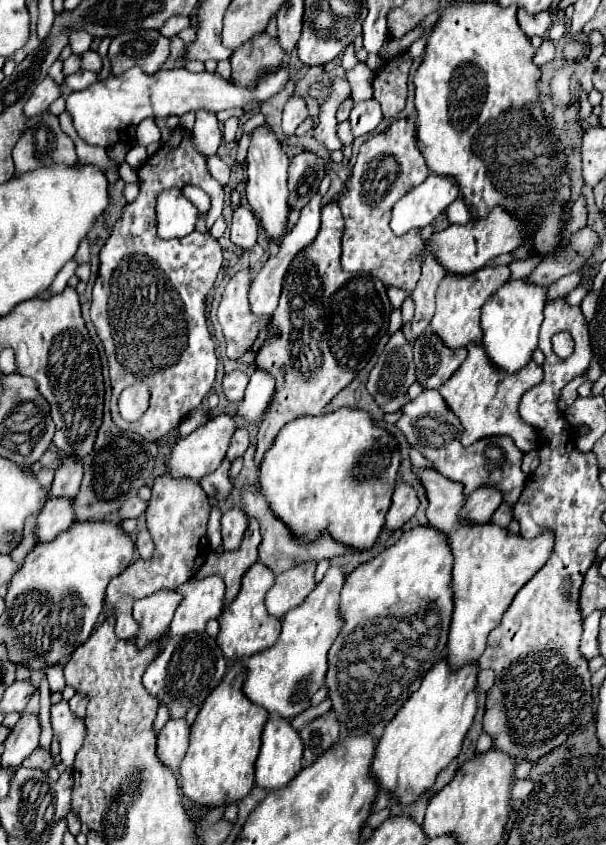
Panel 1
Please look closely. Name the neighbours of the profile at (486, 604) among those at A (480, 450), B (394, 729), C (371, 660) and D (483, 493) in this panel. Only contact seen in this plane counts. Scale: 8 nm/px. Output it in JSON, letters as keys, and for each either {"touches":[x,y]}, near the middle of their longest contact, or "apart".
{"A":{"touches":[452,480]},"B":{"touches":[459,666]},"C":{"touches":[450,581]},"D":{"touches":[469,520]}}

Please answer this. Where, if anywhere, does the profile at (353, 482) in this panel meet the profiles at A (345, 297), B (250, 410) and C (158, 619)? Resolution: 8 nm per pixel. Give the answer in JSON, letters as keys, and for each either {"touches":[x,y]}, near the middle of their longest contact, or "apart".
{"A":{"touches":[289,422]},"B":"apart","C":"apart"}

